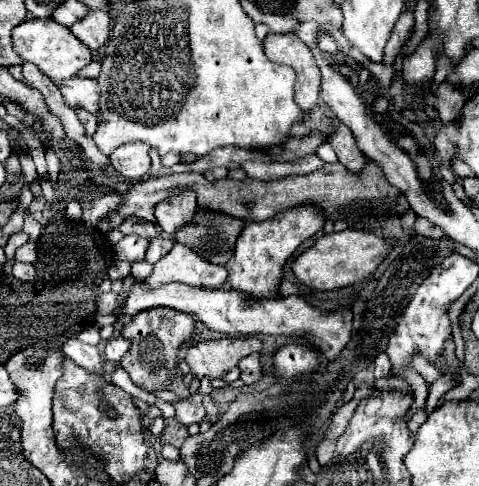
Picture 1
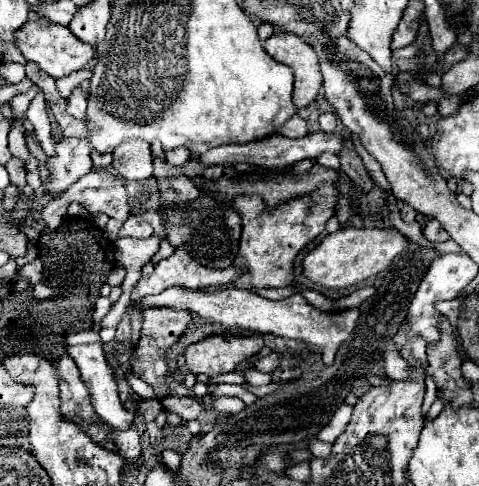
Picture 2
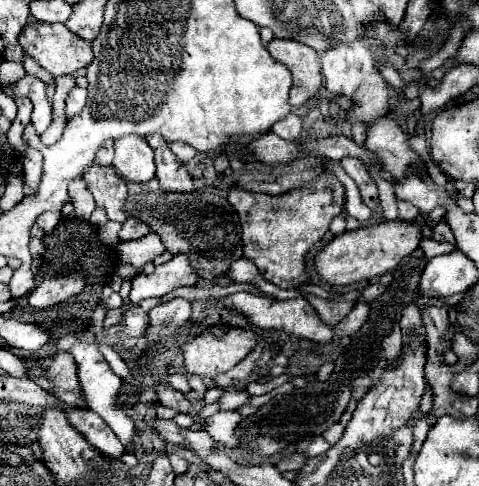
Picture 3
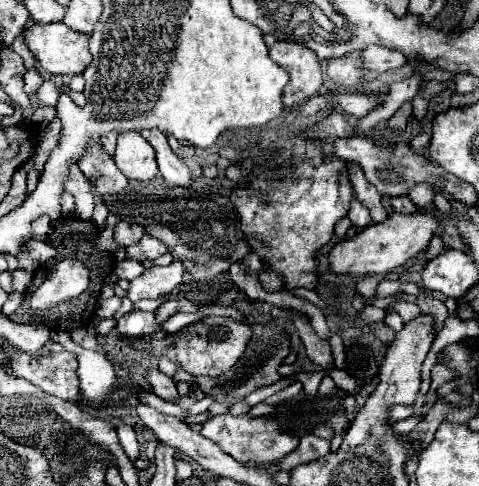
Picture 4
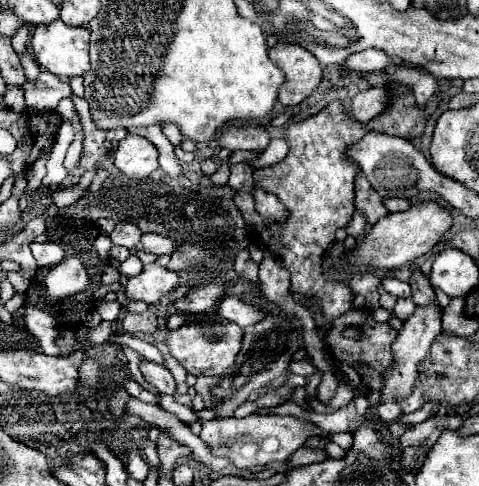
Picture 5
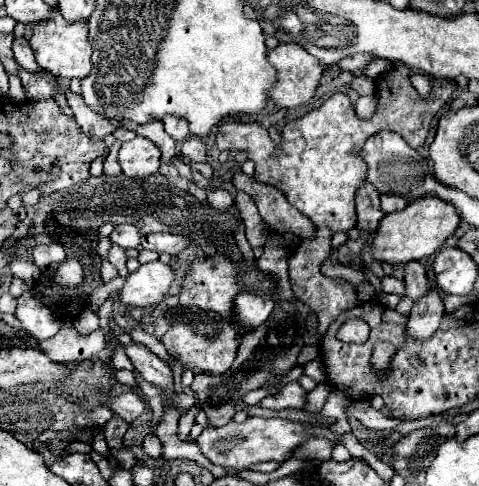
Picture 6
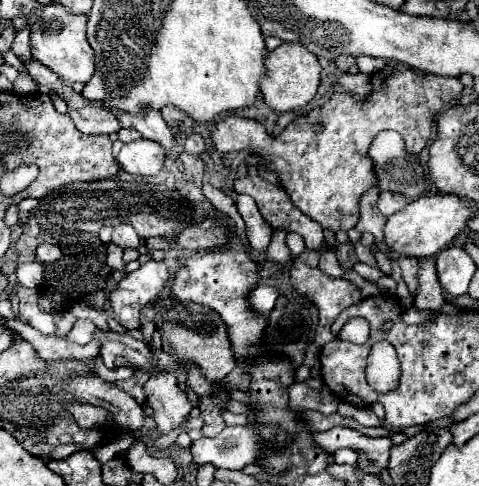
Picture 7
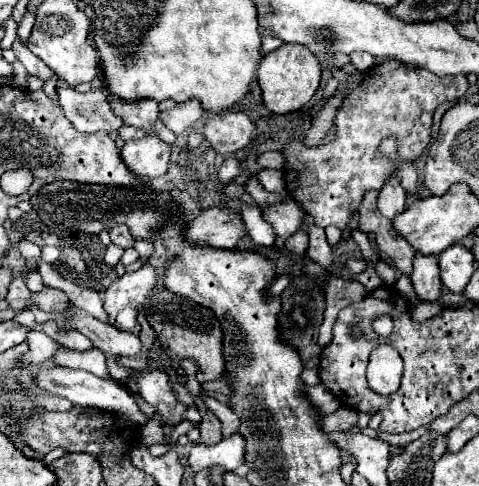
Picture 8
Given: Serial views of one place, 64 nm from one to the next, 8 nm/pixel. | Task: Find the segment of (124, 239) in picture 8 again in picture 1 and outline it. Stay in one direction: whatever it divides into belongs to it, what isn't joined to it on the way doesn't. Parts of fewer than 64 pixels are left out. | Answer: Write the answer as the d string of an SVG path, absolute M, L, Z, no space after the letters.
M132 216L132 218L126 218L116 230L110 230L108 238L110 238L110 244L115 245L120 238L132 234L151 240L156 236L157 231L153 223Z

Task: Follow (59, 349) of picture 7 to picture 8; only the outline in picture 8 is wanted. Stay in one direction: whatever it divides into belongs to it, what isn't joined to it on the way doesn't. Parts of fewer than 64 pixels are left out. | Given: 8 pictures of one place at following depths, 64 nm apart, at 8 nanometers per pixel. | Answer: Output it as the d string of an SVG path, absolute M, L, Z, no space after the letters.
M32 330L28 334L28 356L24 356L24 362L26 364L42 364L42 362L48 362L50 356L62 348L58 342L54 342L52 338L48 338L46 334L38 332L38 330Z

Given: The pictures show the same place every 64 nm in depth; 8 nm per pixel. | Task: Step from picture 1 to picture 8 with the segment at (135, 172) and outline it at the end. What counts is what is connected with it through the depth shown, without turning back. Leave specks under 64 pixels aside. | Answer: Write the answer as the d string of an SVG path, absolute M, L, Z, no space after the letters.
M154 136L130 140L122 148L122 160L140 178L156 178L166 174L170 162L170 146Z

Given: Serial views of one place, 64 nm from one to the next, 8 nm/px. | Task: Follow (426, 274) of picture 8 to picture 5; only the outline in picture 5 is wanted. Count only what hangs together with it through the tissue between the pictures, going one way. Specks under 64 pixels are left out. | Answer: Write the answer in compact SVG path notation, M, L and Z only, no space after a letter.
M428 304L424 308L416 306L414 314L402 324L402 330L398 332L396 342L392 344L392 354L394 354L394 366L392 370L386 374L384 380L384 388L382 388L382 402L394 402L400 398L408 398L414 390L414 382L418 376L418 364L424 360L424 356L428 354L432 342L436 340L436 336L442 332L442 310L438 304Z

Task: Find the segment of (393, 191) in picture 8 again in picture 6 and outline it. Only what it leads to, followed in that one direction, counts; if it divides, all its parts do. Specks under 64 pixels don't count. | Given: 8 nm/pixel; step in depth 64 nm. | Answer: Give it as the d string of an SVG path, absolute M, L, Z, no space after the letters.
M382 194L380 196L380 202L382 202L382 210L386 214L390 212L396 212L396 210L404 210L408 206L408 200L402 198L402 196L394 196L394 194Z

